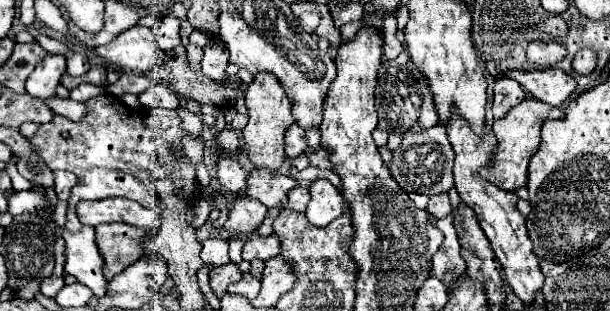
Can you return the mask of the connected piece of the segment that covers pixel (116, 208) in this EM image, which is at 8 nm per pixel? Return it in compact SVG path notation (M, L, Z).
M112 197L100 201L80 201L76 207L78 219L84 225L96 227L100 223L128 223L132 227L156 233L160 227L160 217L156 211L142 207L136 201Z

